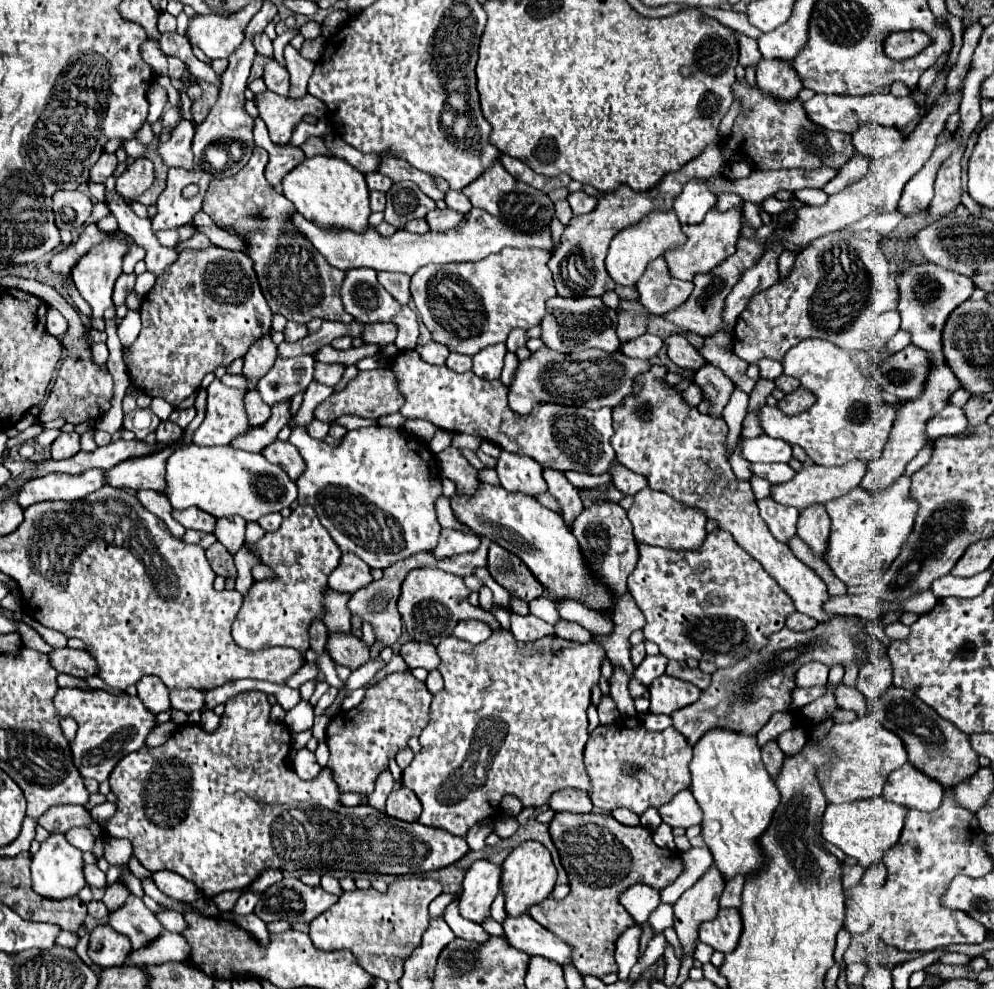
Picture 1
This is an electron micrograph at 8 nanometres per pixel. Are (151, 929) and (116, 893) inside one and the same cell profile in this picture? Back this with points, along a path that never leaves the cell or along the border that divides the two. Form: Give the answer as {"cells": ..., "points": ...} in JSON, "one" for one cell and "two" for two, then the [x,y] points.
{"cells":"two","points":[[110,913],[116,912],[117,910],[119,910],[119,908],[122,908],[125,905],[125,902],[128,900],[128,897],[132,895]]}

